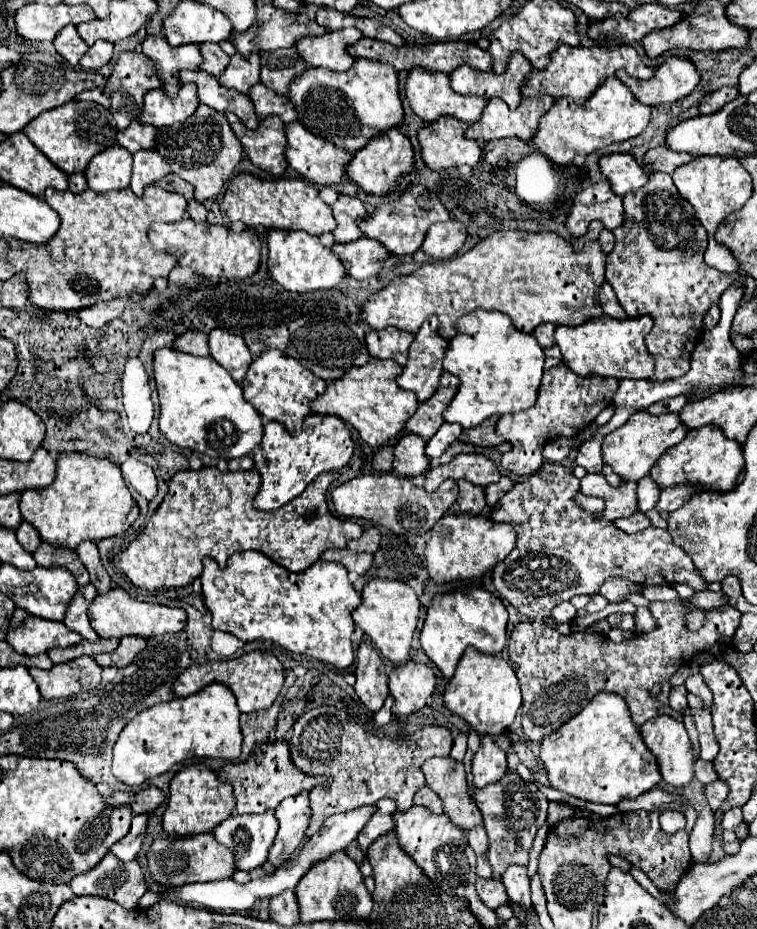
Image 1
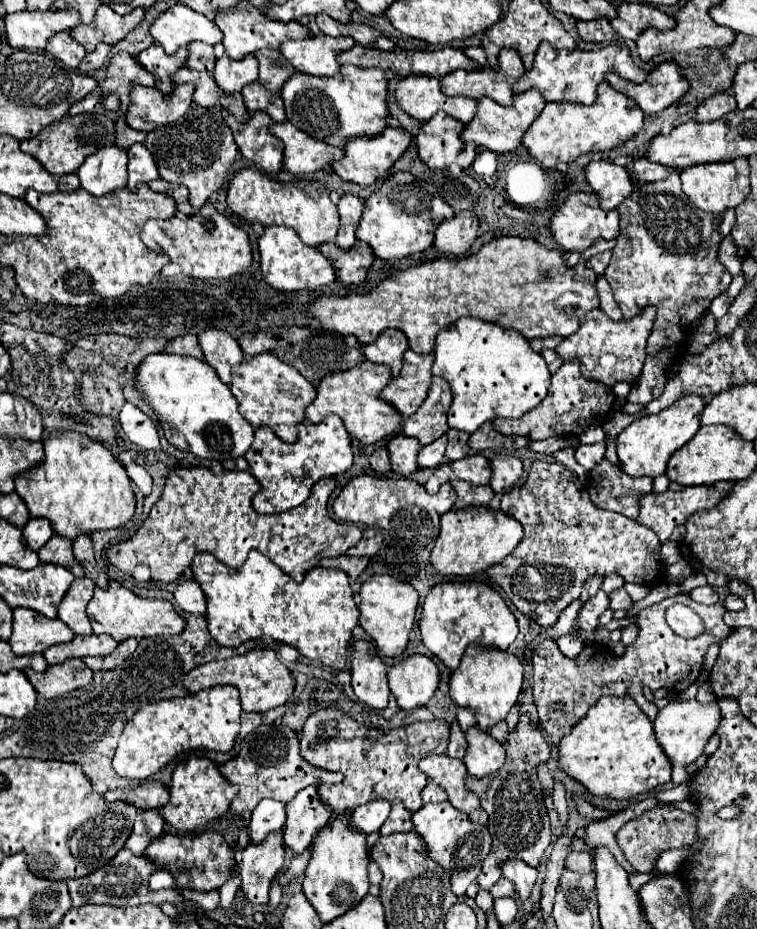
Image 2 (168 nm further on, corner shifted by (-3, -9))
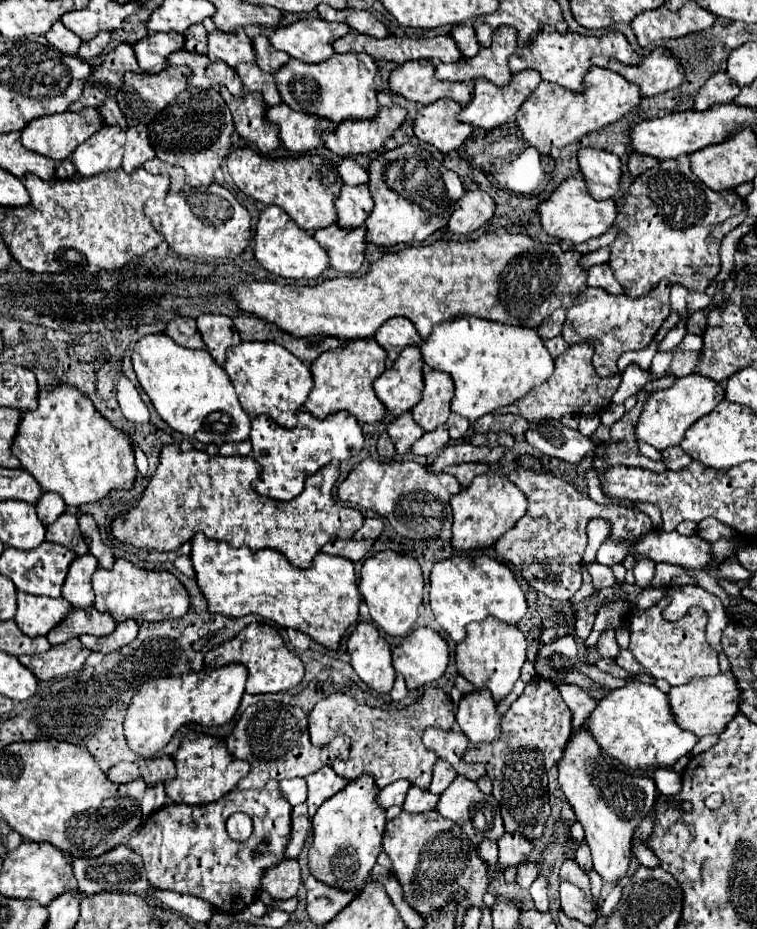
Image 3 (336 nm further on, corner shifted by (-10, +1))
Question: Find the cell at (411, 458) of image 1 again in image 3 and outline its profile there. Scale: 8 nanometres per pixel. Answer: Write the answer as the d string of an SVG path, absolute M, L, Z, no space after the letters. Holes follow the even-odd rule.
M408 411L408 413L398 415L398 417L388 425L388 435L390 435L390 439L394 441L396 451L398 451L400 455L404 455L404 453L412 447L412 443L418 441L418 439L424 435L424 431L422 431L422 427L412 419L412 413Z

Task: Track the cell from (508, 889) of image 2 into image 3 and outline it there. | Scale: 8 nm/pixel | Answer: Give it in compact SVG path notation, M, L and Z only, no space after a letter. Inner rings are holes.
M522 863L522 865L518 865L516 883L518 883L522 889L528 889L528 887L538 879L538 873L540 873L538 863Z

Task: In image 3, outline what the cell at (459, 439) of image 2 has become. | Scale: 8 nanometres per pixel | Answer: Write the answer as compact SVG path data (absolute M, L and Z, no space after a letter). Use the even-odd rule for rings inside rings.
M450 413L448 421L446 421L446 427L450 431L450 439L452 441L460 441L462 437L466 437L466 433L470 429L470 421L460 417L460 415L456 415L456 413Z

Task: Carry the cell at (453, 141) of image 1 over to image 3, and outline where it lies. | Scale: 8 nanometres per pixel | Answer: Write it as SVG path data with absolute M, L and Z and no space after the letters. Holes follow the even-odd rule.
M440 99L426 107L420 107L414 119L416 137L434 145L442 153L458 149L474 129L472 125L466 125L456 119L458 109L462 107L450 99Z

